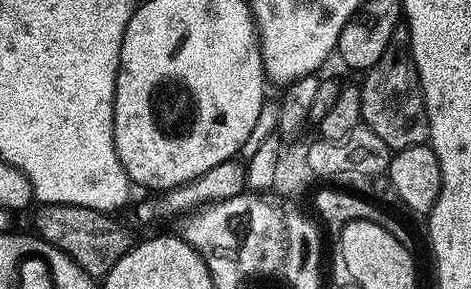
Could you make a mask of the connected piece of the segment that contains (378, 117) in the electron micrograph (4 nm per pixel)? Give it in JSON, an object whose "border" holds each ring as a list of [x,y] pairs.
{"border":[[[404,24],[396,27],[392,40],[388,40],[388,48],[384,48],[384,56],[376,60],[371,70],[365,71],[363,78],[366,79],[360,82],[360,104],[364,125],[372,128],[372,132],[388,144],[391,152],[427,145],[430,141],[430,121],[422,95],[422,79],[410,48],[410,29]]]}

